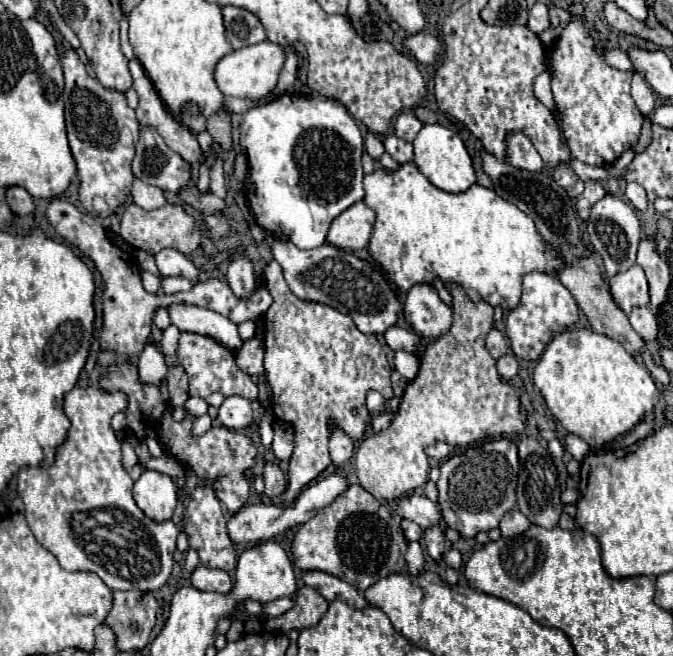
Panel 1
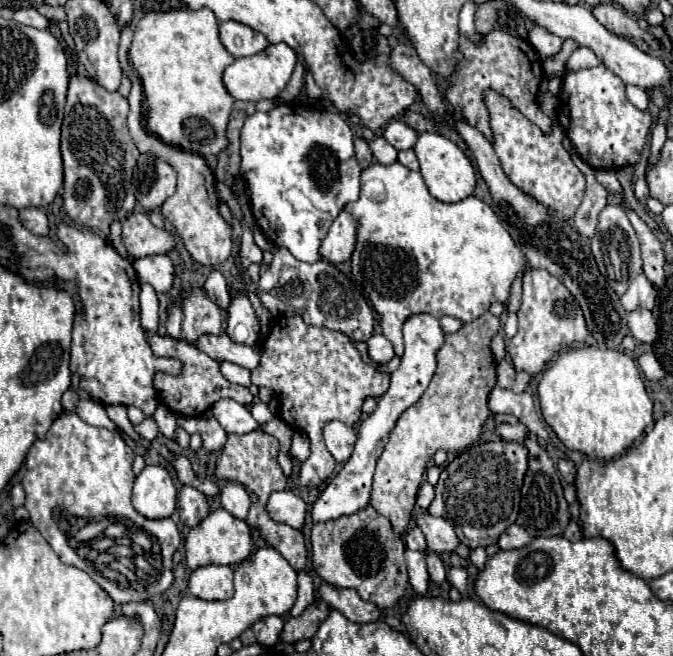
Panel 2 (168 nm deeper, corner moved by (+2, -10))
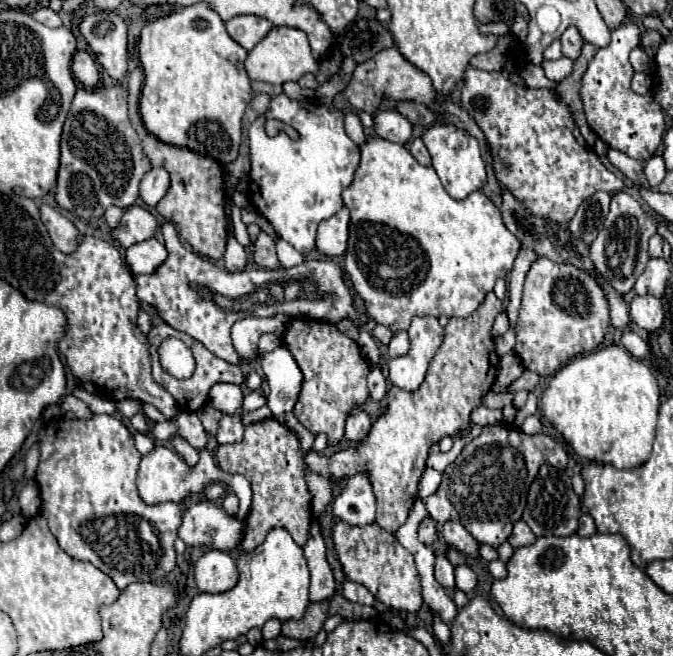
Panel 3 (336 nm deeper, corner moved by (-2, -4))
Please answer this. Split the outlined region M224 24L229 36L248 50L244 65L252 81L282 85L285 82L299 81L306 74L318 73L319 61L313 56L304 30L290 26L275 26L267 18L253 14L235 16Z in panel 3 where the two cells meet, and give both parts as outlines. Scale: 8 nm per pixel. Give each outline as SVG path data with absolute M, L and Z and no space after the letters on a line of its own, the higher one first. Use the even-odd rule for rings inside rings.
M253 14L235 16L224 24L229 36L248 51L253 50L274 25L267 18Z
M275 26L265 35L253 50L248 51L244 62L249 79L259 80L268 84L282 85L285 82L299 81L306 74L316 75L319 61L314 58L309 39L304 30L290 26Z

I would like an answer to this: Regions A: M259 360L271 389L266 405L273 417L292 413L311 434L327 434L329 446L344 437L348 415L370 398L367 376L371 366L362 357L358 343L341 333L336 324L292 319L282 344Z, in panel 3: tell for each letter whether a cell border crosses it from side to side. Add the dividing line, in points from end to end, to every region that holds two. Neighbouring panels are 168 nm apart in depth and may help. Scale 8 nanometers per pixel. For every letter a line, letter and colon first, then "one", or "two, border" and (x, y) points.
A: two, border (283, 342), (293, 356), (303, 377), (298, 397), (291, 410), (292, 412)

